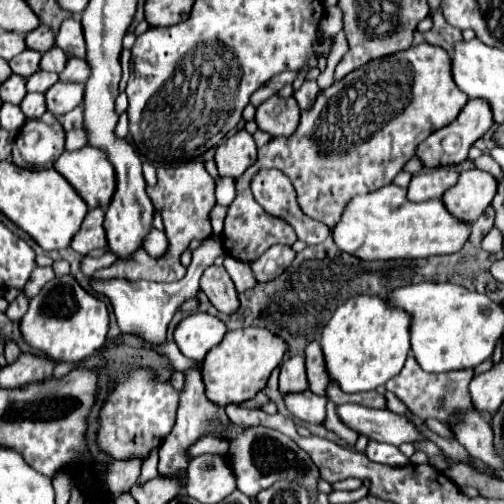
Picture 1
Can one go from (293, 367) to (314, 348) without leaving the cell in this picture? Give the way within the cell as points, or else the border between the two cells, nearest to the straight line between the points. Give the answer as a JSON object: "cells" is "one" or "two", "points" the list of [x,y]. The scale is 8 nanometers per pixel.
{"cells":"two","points":[[303,354],[305,356],[306,372],[308,377],[308,389]]}

